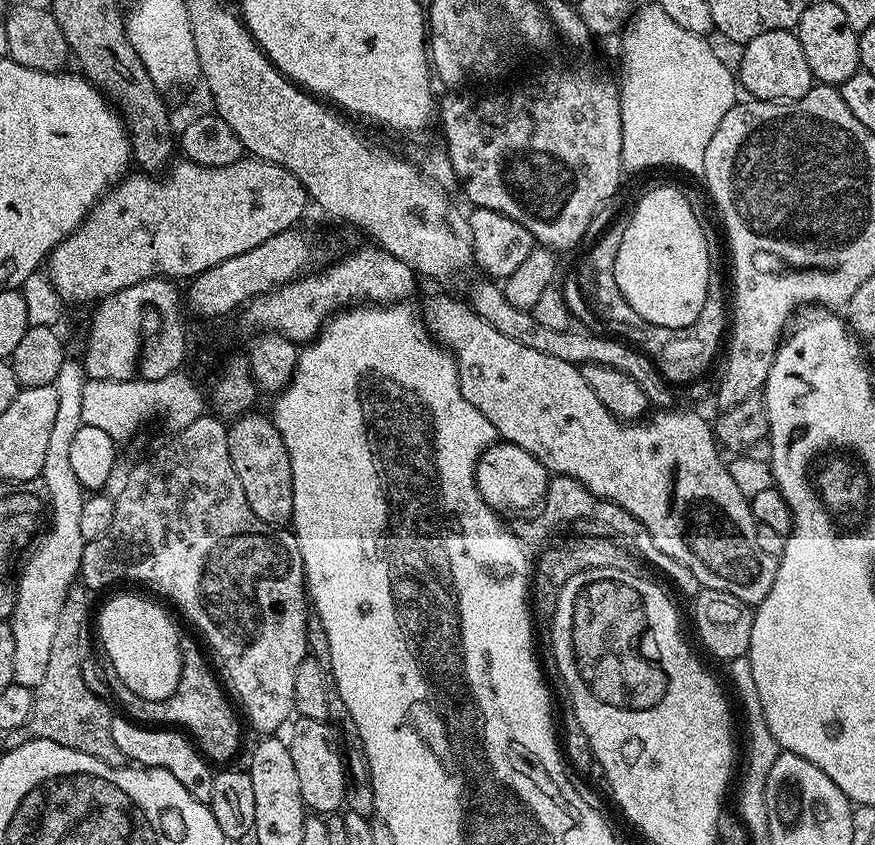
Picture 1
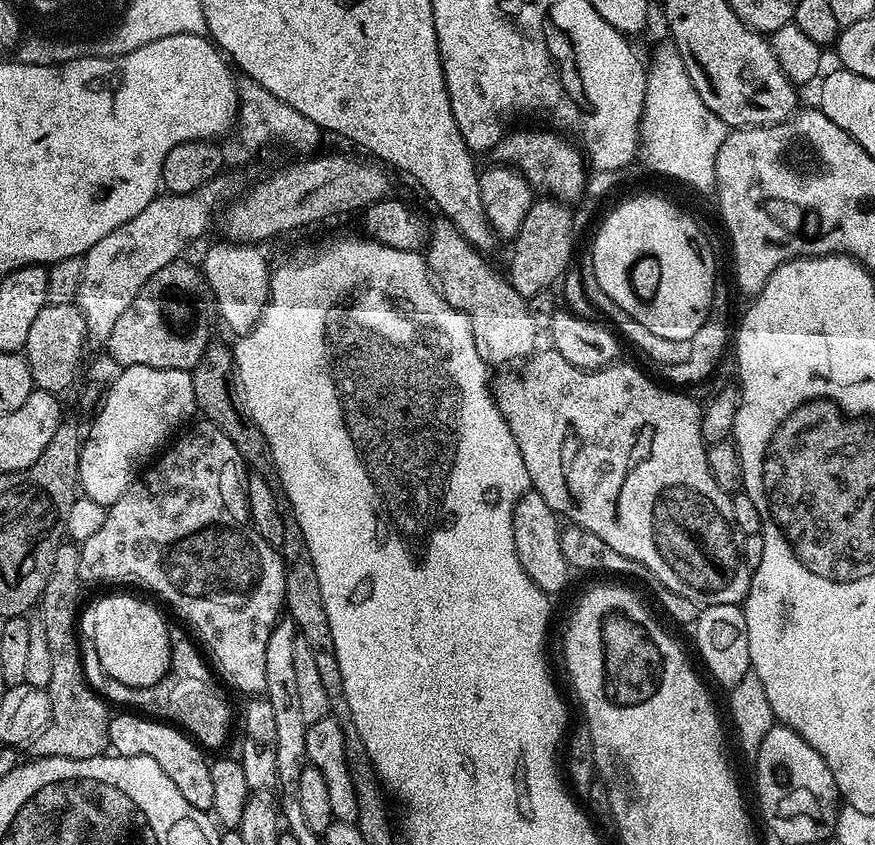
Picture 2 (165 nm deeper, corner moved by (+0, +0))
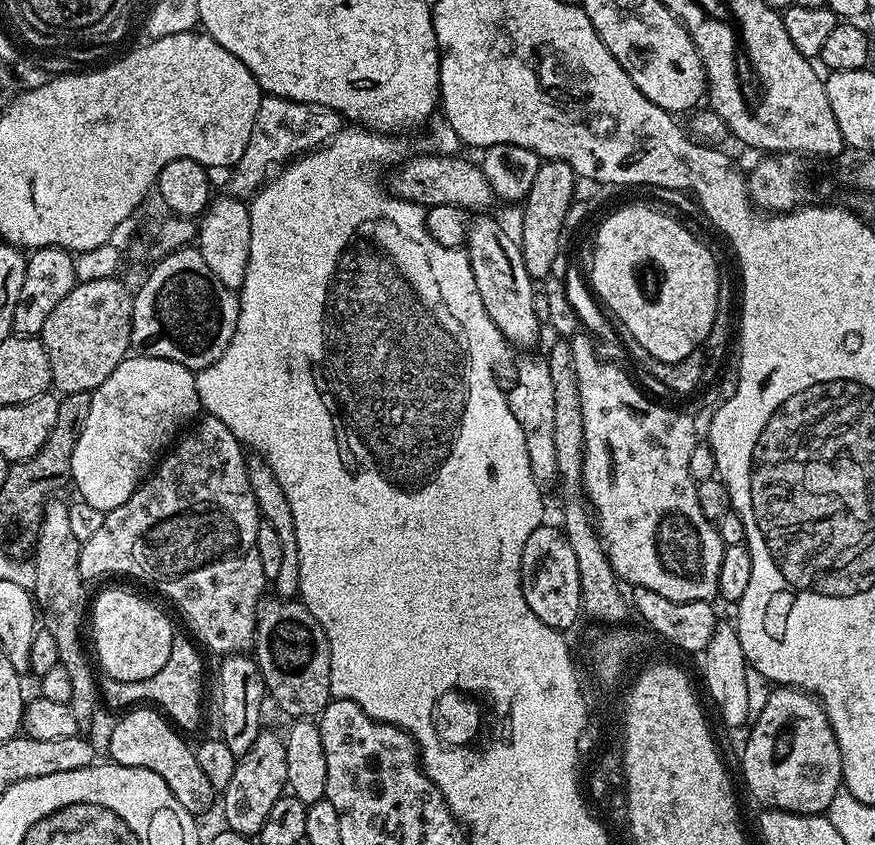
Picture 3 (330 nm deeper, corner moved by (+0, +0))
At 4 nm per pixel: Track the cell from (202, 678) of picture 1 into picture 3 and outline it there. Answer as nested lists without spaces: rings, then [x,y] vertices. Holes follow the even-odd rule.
[[[173,635],[170,658],[166,658],[166,666],[162,666],[154,678],[142,678],[142,682],[122,682],[101,675],[98,680],[99,699],[103,703],[105,700],[112,708],[120,708],[119,710],[143,704],[155,706],[177,729],[185,733],[194,731],[204,712],[204,660],[200,657],[201,649],[194,643],[193,637],[183,635]]]

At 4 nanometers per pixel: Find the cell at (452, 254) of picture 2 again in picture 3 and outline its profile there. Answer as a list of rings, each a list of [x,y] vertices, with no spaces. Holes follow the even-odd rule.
[[[528,354],[516,368],[516,381],[512,389],[507,389],[508,405],[522,426],[522,438],[526,438],[526,454],[530,454],[530,470],[537,484],[557,483],[558,454],[554,446],[554,382],[550,382],[550,370],[547,359],[540,360],[536,354]]]

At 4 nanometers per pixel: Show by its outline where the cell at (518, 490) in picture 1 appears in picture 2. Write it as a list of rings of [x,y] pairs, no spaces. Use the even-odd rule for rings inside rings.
[[[535,490],[527,492],[516,503],[514,510],[514,550],[518,554],[518,562],[522,562],[522,570],[526,570],[529,578],[538,585],[543,592],[555,594],[568,584],[570,569],[566,558],[562,558],[561,521],[556,512]]]

